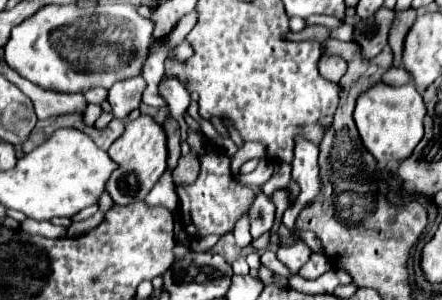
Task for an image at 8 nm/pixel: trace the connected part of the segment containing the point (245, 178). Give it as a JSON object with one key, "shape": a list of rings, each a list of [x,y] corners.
{"shape":[[[263,159],[259,161],[257,169],[251,175],[239,175],[237,180],[242,184],[251,185],[253,189],[259,189],[271,177],[271,173],[273,173],[273,161]]]}

